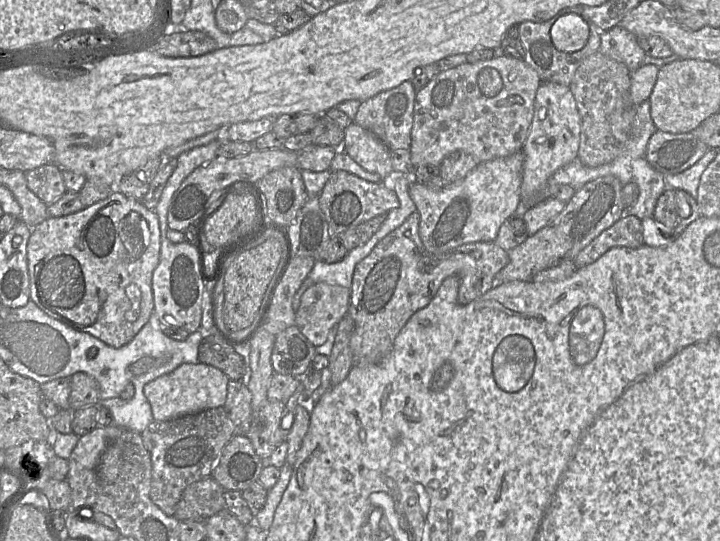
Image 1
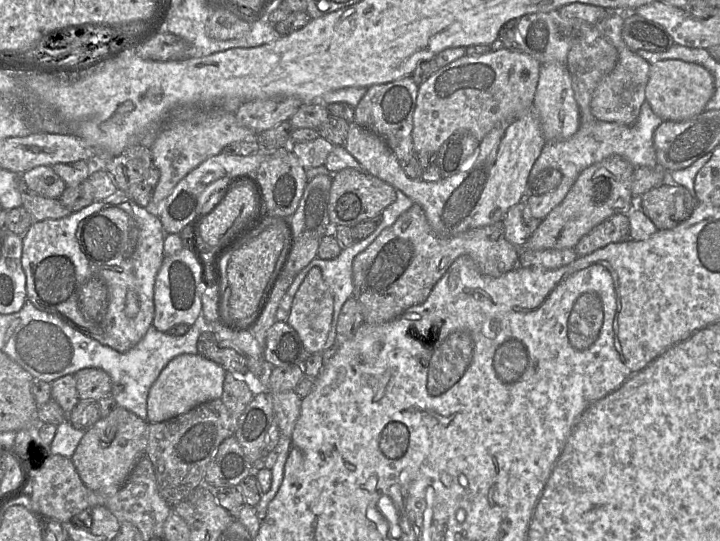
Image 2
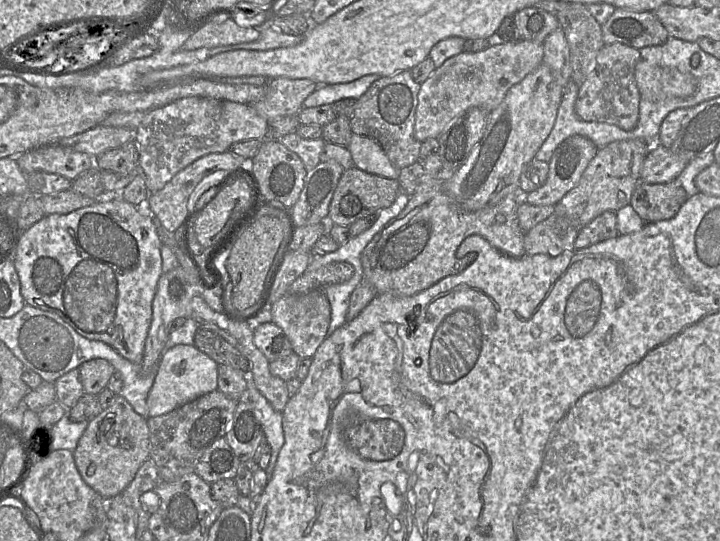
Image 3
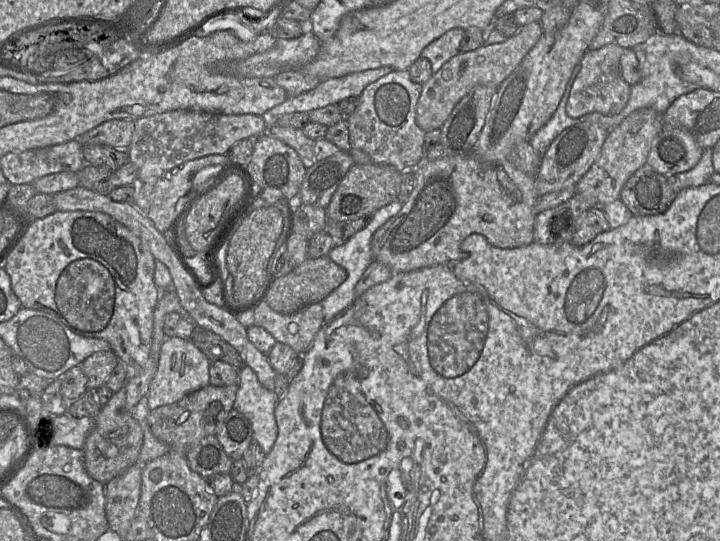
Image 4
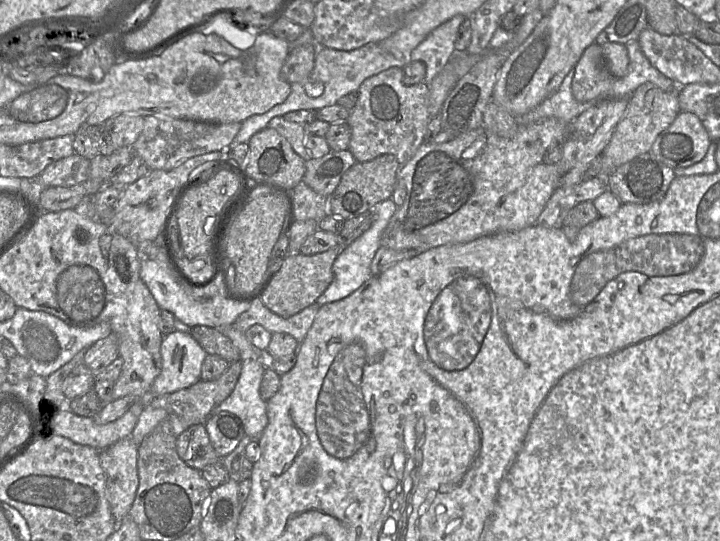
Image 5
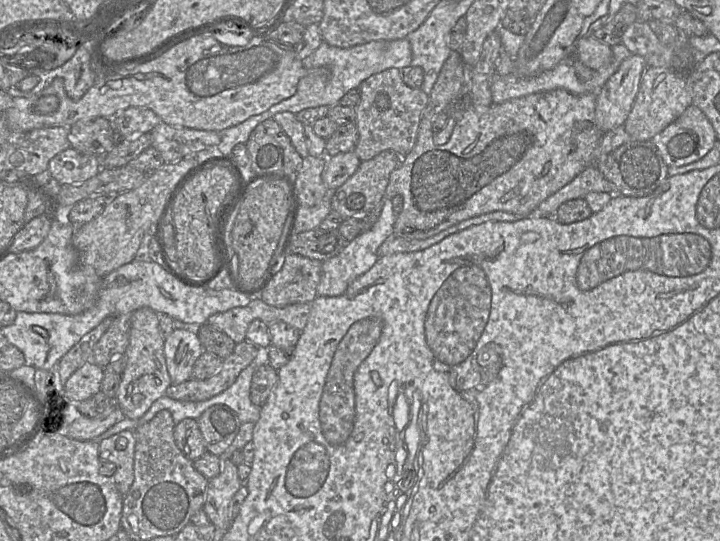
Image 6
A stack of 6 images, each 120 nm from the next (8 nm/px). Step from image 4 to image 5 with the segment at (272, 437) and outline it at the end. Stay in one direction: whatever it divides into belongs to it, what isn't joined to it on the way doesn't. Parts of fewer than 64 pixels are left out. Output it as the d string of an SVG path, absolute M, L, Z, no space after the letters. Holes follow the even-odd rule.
M243 360L233 392L213 411L231 412L243 423L245 434L258 440L268 424L267 403L261 398L260 384L266 367L261 360Z

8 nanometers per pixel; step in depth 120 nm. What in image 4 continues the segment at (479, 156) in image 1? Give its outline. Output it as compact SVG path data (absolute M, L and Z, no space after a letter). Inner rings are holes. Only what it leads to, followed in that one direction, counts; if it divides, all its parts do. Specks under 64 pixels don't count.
M532 22L521 26L515 35L507 38L502 43L483 45L476 50L463 53L460 52L452 57L422 85L422 91L416 107L416 122L418 126L424 132L441 129L456 104L474 87L485 85L498 88L500 84L519 66L523 58L538 42L542 34L543 29L541 23Z

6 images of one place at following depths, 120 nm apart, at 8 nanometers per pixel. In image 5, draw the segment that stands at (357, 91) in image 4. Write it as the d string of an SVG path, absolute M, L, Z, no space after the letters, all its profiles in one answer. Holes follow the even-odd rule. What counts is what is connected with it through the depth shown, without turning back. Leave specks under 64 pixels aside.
M368 43L353 50L338 50L326 46L318 46L314 68L307 77L307 81L322 82L324 84L323 94L315 98L310 97L305 91L304 84L300 82L291 83L291 92L284 102L263 114L252 115L242 122L242 126L234 138L234 143L249 143L251 137L268 127L271 119L276 116L284 116L286 113L297 110L320 110L334 105L342 96L352 91L358 91L365 79L391 67L403 68L406 64L405 61L401 61L384 51L378 43Z

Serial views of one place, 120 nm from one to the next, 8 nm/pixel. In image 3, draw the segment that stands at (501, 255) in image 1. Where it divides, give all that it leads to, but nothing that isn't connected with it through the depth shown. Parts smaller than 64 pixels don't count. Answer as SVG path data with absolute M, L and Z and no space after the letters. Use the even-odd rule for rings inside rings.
M424 173L424 179L404 210L376 233L362 251L364 281L372 285L377 294L413 296L441 279L463 271L476 260L477 254L468 253L458 259L456 251L471 235L483 237L508 257L517 259L525 255L525 233L517 216L520 204L517 196L509 196L478 211L466 211L445 193L444 184L435 175Z

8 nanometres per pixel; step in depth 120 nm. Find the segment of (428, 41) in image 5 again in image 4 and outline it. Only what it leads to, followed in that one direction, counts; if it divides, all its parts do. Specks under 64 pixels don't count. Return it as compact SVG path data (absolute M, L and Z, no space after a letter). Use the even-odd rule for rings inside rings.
M462 28L450 29L422 50L421 57L431 62L433 74L436 73L444 63L460 53L460 43L463 36L464 30Z

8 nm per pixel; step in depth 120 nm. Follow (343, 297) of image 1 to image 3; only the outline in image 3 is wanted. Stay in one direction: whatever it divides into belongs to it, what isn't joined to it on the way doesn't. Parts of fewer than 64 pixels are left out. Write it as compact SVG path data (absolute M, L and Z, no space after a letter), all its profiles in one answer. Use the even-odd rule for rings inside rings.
M314 289L304 294L286 294L273 303L270 310L272 323L283 330L293 352L300 358L312 358L327 337L331 321L331 307L323 289Z

